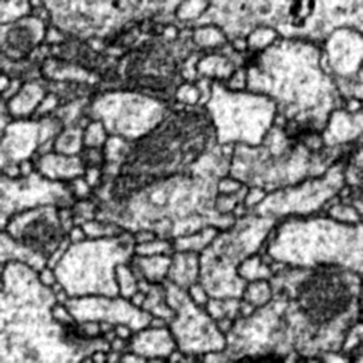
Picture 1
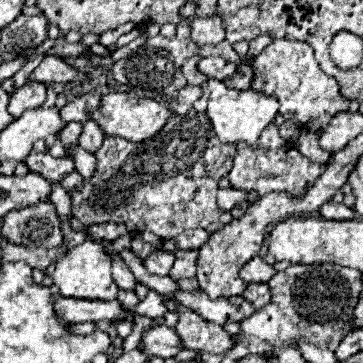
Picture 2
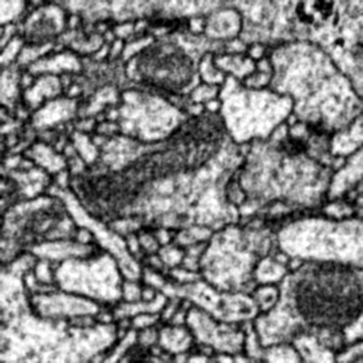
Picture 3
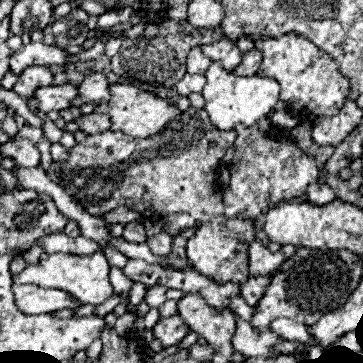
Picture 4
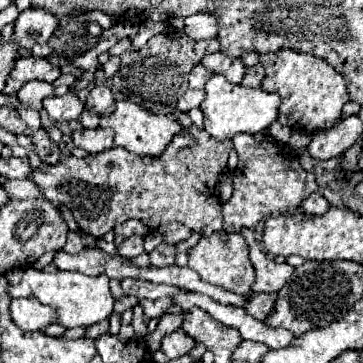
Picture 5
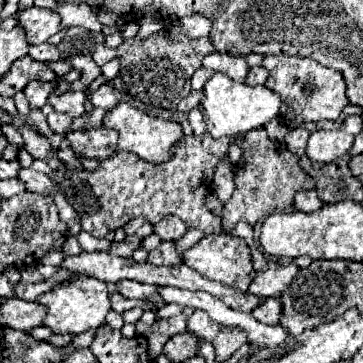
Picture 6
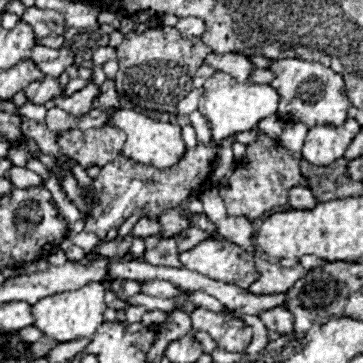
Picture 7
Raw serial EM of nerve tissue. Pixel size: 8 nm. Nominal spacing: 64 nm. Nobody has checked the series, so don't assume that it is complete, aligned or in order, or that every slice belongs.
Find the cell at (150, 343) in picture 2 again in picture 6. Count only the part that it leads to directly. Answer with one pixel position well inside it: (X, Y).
(180, 347)

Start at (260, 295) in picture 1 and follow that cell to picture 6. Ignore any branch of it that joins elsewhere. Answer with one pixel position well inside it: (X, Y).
(269, 313)

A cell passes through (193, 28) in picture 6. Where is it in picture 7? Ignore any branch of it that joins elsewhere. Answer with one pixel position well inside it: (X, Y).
(192, 28)

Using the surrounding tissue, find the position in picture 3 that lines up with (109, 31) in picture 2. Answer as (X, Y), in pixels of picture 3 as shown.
(125, 26)

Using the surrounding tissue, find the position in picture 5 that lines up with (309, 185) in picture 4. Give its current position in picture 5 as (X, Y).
(310, 197)

